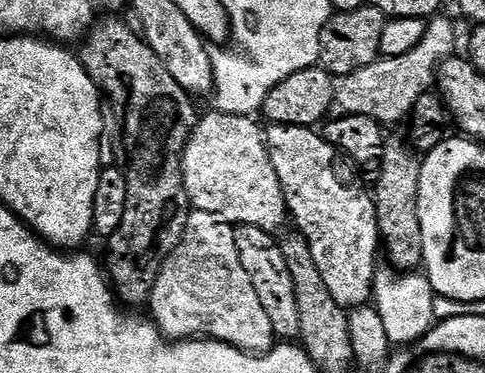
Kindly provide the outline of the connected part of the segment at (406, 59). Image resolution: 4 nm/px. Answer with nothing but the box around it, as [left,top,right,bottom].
[333,17,457,125]

